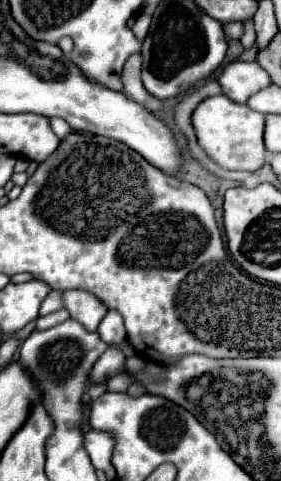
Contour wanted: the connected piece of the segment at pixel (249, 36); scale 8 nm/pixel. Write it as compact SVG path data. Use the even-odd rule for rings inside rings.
M250 17L250 19L246 19L242 25L244 25L244 33L242 33L242 37L240 37L240 43L248 49L248 47L252 47L252 45L254 45L254 41L256 41L256 33L254 33L254 19Z

